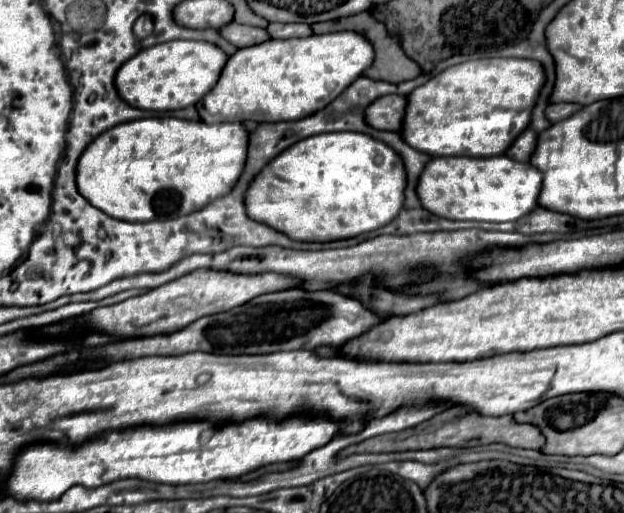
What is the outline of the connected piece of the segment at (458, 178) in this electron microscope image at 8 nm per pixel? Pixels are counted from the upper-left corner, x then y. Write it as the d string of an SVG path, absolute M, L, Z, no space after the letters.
M436 157L430 159L416 185L416 195L424 209L454 221L518 221L538 205L542 173L530 163L498 157Z

